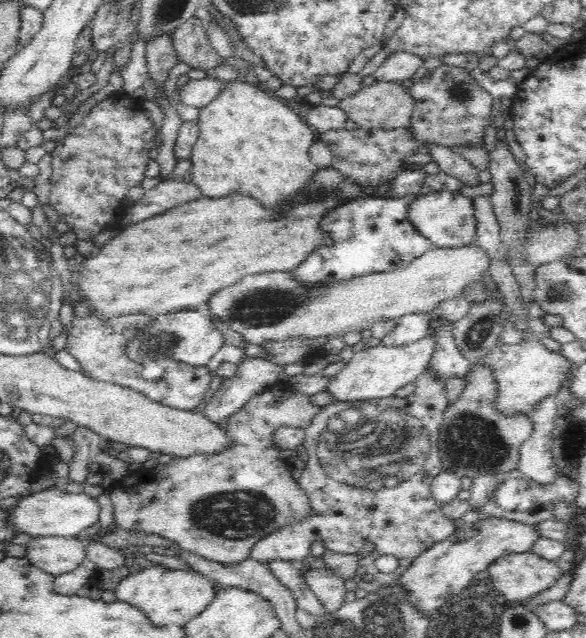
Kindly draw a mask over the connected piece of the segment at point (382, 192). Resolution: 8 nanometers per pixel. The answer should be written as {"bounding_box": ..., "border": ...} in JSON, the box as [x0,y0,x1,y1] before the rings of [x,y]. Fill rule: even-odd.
{"bounding_box":[80,165,399,317],"border":[[[333,165],[318,169],[311,177],[311,181],[293,197],[287,201],[279,201],[273,207],[265,207],[263,203],[255,201],[253,197],[233,191],[225,197],[203,199],[185,203],[163,213],[150,217],[139,223],[129,226],[127,231],[119,237],[112,238],[105,249],[96,251],[84,260],[82,275],[80,278],[80,293],[90,297],[92,305],[96,307],[98,315],[115,317],[117,315],[129,315],[129,313],[148,313],[149,315],[170,314],[181,310],[194,310],[199,305],[207,303],[211,298],[239,279],[253,275],[253,273],[283,273],[292,275],[291,271],[301,267],[309,259],[309,255],[317,251],[319,247],[331,247],[335,241],[329,233],[323,231],[321,221],[327,213],[339,211],[343,205],[349,205],[353,201],[361,199],[399,199],[395,194],[394,181],[399,177],[398,170],[392,180],[379,180],[376,185],[364,183],[364,181],[351,180],[343,172]]]}

